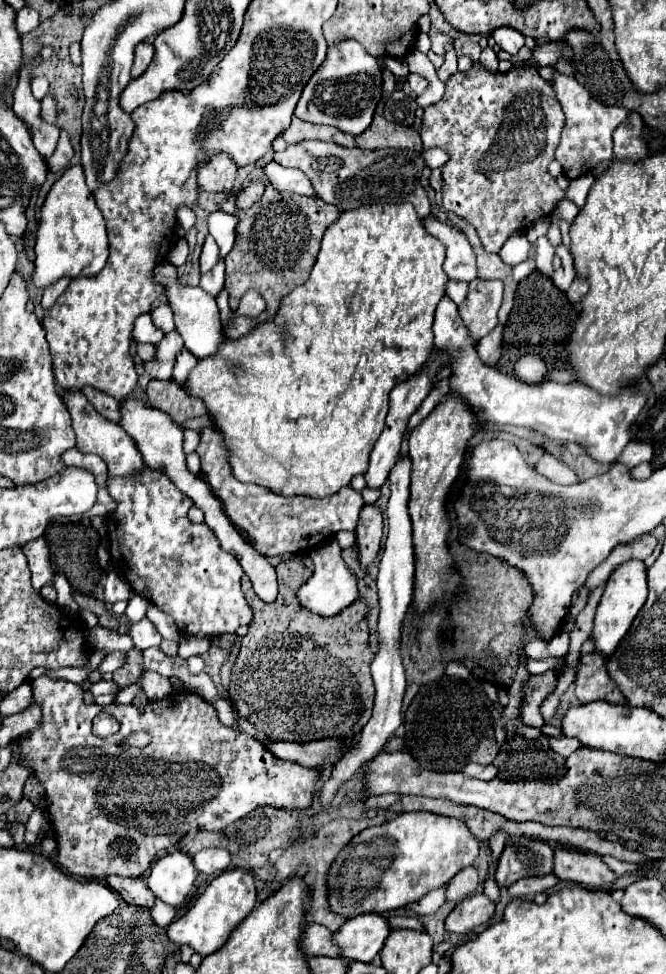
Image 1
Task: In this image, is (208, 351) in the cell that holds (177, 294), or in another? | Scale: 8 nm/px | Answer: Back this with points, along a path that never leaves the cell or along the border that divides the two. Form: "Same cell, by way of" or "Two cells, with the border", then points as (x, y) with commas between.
Same cell, by way of (202, 317)

